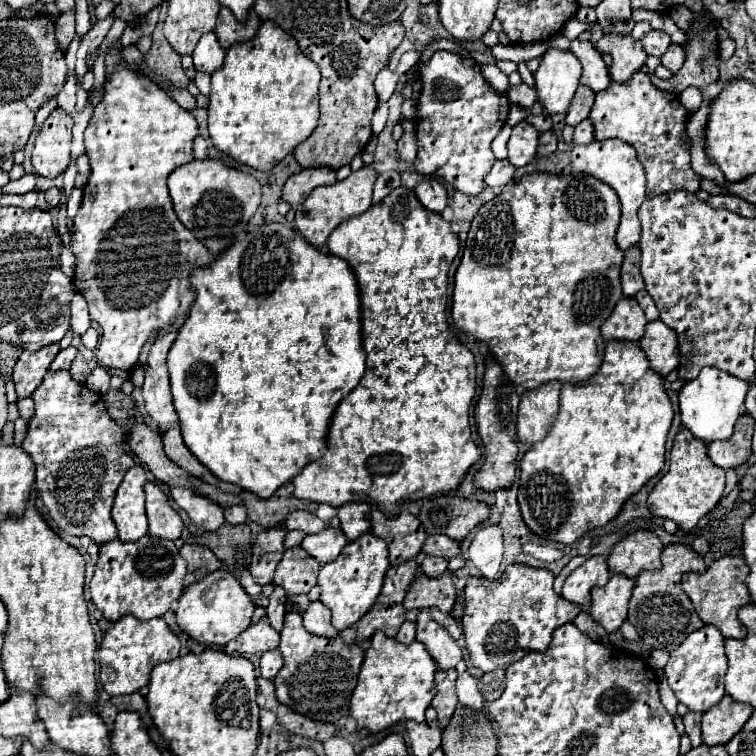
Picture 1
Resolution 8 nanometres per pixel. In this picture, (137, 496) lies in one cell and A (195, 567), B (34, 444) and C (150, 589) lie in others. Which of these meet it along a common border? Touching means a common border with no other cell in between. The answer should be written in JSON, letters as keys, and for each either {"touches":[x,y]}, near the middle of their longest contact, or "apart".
{"A":"apart","B":{"touches":[114,499]},"C":{"touches":[131,541]}}

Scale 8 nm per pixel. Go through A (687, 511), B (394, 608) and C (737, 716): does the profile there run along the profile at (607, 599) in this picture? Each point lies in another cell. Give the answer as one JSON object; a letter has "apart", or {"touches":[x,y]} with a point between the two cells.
{"A":"apart","B":"apart","C":"apart"}

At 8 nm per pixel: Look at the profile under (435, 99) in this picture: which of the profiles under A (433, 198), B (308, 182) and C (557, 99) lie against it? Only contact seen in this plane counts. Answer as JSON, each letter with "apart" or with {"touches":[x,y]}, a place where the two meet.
{"A":{"touches":[436,177]},"B":"apart","C":"apart"}

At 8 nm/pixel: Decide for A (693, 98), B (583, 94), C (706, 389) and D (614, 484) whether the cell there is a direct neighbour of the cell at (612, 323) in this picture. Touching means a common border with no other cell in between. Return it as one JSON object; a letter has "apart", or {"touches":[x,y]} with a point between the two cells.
{"A":"apart","B":"apart","C":"apart","D":{"touches":[621,340]}}

